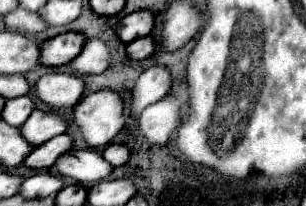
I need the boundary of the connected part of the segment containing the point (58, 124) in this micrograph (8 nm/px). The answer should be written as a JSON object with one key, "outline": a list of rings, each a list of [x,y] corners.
{"outline":[[[33,111],[29,119],[21,125],[21,135],[31,143],[33,147],[41,145],[43,141],[49,141],[55,135],[61,135],[67,131],[65,119],[61,119],[55,113],[45,113],[45,111]]]}

